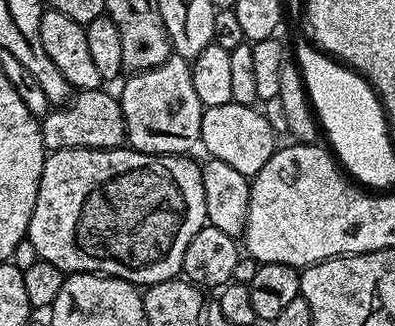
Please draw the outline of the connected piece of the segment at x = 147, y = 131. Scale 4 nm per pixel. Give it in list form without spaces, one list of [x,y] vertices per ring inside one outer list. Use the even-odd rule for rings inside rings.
[[[172,53],[165,64],[130,75],[126,80],[128,82],[124,84],[123,91],[118,91],[117,97],[125,116],[130,149],[146,154],[190,155],[190,150],[200,145],[201,116],[205,109],[193,88],[191,62]]]

